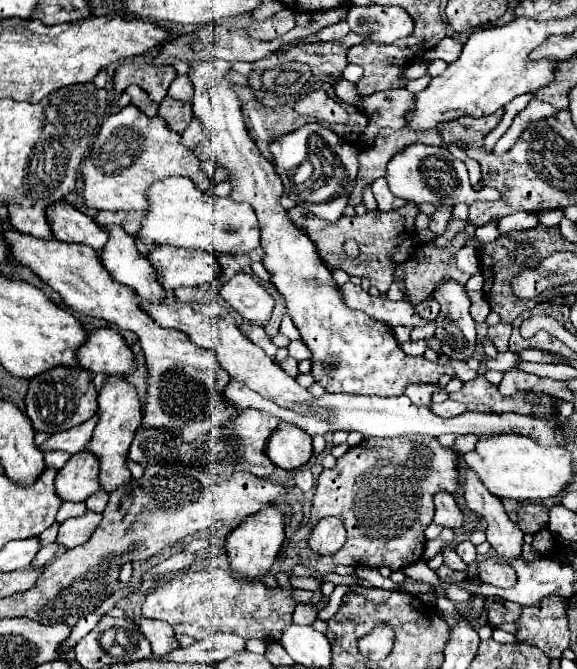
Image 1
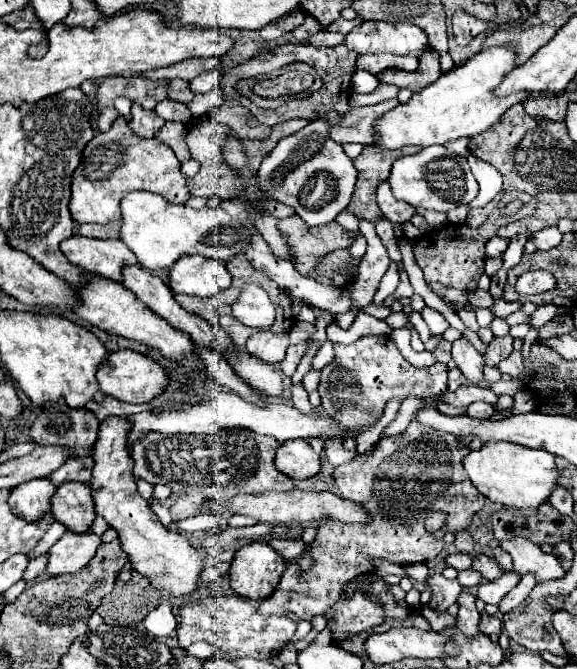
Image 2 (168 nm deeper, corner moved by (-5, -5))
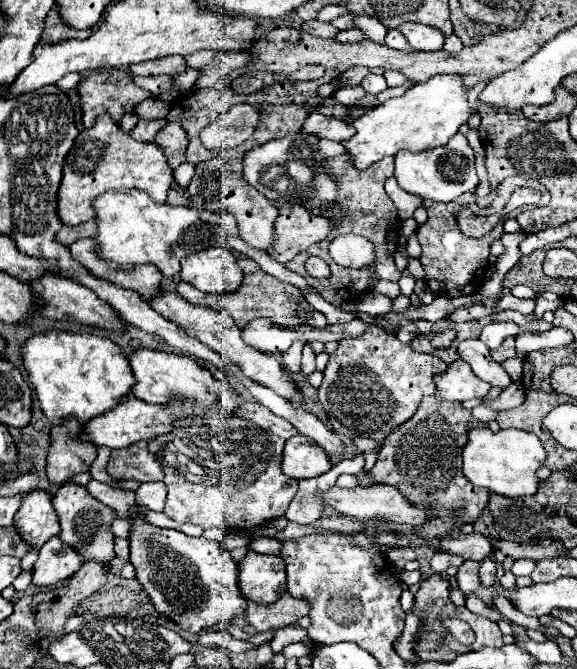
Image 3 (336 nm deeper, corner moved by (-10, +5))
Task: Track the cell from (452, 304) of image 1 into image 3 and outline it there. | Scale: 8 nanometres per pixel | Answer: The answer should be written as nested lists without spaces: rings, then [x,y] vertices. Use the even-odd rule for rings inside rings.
[[[466,339],[458,343],[458,353],[460,357],[472,367],[472,371],[488,381],[494,387],[508,387],[512,383],[512,379],[508,377],[508,373],[500,367],[500,363],[496,363],[490,357],[490,349],[478,341],[478,339]]]

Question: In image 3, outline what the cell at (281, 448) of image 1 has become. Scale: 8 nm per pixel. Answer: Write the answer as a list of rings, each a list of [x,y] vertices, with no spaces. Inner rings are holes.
[[[296,433],[286,441],[284,457],[282,457],[282,471],[294,479],[308,479],[326,473],[332,467],[328,455],[320,445],[312,443],[308,437]]]

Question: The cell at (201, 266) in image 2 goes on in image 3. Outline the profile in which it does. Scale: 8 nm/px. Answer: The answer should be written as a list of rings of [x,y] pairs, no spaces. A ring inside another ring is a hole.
[[[210,247],[184,257],[180,279],[206,293],[232,293],[240,287],[242,269],[228,247]]]

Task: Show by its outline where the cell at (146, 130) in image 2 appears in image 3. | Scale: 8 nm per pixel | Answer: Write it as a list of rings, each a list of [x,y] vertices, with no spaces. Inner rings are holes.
[[[140,119],[140,121],[136,123],[136,127],[132,129],[132,133],[130,133],[130,135],[132,135],[136,141],[150,143],[150,141],[154,141],[154,137],[156,137],[158,129],[160,129],[160,127],[164,127],[166,123],[168,123],[166,119],[154,119],[154,121]]]

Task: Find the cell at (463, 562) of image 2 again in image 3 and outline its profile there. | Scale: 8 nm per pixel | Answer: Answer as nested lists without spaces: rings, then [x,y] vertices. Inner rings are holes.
[[[436,551],[436,555],[430,559],[430,565],[432,565],[432,571],[434,573],[444,573],[448,567],[460,567],[466,559],[462,555],[456,555],[456,553],[448,553],[448,551]]]

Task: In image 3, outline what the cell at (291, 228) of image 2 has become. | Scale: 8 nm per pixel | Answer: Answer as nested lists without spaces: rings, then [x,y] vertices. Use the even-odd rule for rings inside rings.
[[[280,205],[280,217],[276,219],[276,253],[272,257],[280,263],[292,261],[310,245],[326,239],[336,223],[336,219],[314,215],[302,205]]]

